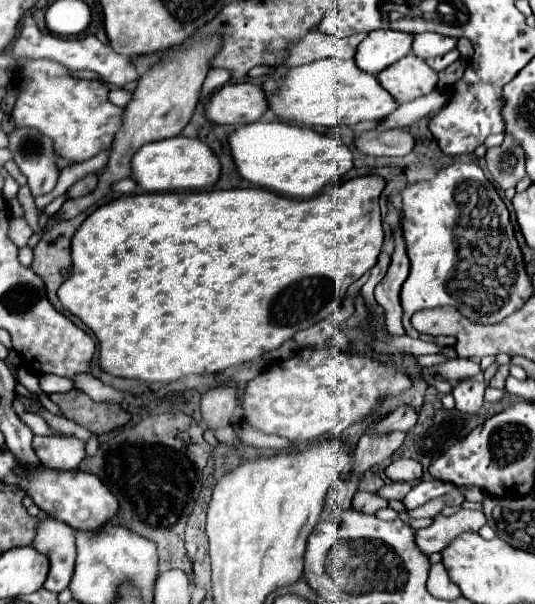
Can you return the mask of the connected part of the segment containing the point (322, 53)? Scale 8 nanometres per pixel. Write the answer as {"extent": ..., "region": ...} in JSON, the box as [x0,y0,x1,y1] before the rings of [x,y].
{"extent":[286,29,366,67],"region":[[[312,29],[304,39],[292,43],[290,57],[288,57],[286,65],[288,67],[298,67],[298,65],[304,65],[304,63],[310,63],[310,61],[316,61],[316,59],[334,57],[334,55],[338,55],[340,59],[354,59],[356,47],[364,39],[366,39],[364,33],[338,39],[338,37],[324,35],[324,33]]]}

